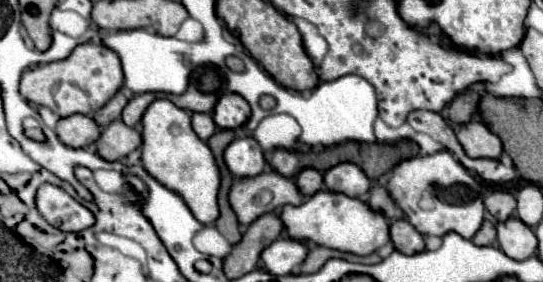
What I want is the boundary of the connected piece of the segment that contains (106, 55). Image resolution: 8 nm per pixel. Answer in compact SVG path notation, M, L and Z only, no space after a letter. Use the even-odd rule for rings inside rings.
M85 42L79 44L71 56L49 62L49 64L39 64L33 70L25 70L21 76L21 86L19 92L23 98L47 106L53 112L57 112L61 118L71 116L71 114L85 114L91 116L97 112L97 108L105 106L107 100L123 86L123 70L119 56L103 46L103 44L93 44Z

